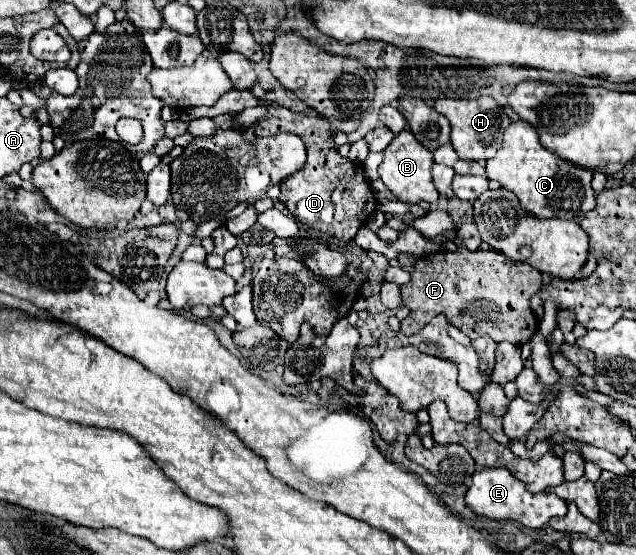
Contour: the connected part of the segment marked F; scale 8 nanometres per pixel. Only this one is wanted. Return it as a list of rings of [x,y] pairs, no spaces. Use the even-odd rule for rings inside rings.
[[[457,248],[453,252],[437,252],[437,254],[421,256],[419,260],[415,260],[415,270],[411,274],[411,280],[405,286],[401,286],[403,302],[411,308],[411,314],[403,320],[401,332],[405,336],[411,336],[411,334],[419,332],[433,316],[443,314],[449,324],[459,328],[471,340],[475,340],[483,334],[489,334],[495,342],[511,342],[515,346],[529,342],[531,336],[537,332],[537,318],[533,316],[529,298],[533,294],[539,294],[543,288],[541,272],[535,270],[527,262],[511,260],[513,264],[507,264],[507,260],[511,260],[511,258],[507,258],[505,254],[495,252],[495,250],[469,252],[465,248]]]

